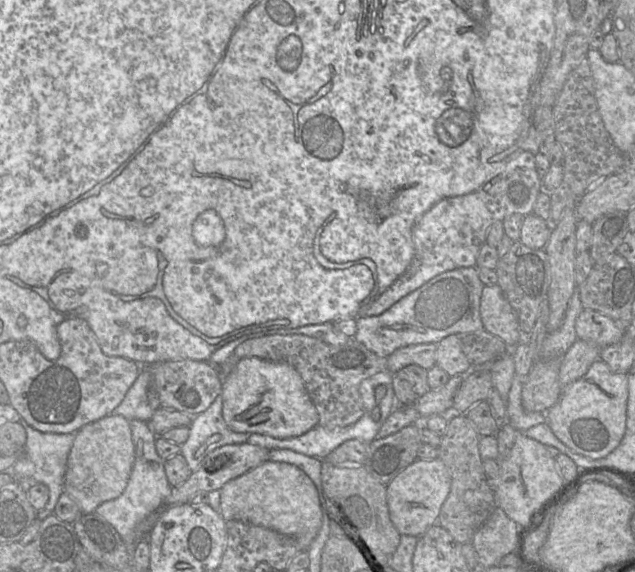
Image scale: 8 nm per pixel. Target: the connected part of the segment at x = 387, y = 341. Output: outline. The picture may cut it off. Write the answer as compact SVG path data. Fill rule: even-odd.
M476 266L443 272L401 298L382 314L358 316L354 338L377 355L387 357L400 347L438 343L448 335L484 330L480 314L484 286Z

